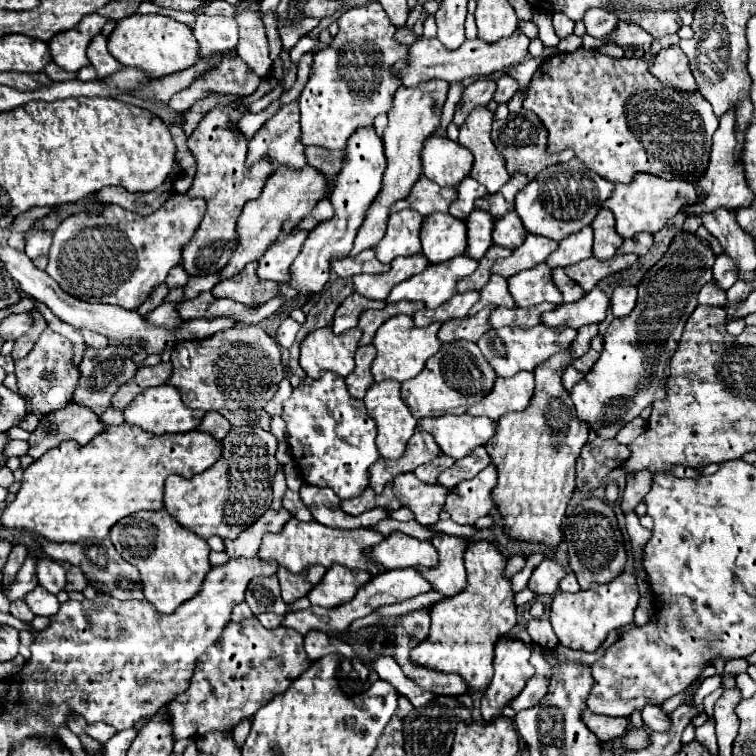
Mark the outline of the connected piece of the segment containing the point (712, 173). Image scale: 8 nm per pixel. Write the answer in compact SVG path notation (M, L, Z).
M735 108L725 112L719 118L719 128L713 134L713 150L711 150L711 162L707 166L707 172L701 176L697 182L699 190L705 194L701 202L684 208L682 211L686 216L699 216L701 213L710 213L717 208L727 208L727 210L737 210L743 206L749 206L753 202L753 192L749 192L749 184L745 184L745 168L741 168L741 158L735 156L735 144L737 144L737 134L735 134Z

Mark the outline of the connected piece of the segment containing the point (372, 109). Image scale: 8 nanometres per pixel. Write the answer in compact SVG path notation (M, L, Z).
M369 2L361 8L349 8L345 14L341 14L339 32L333 42L313 54L315 62L311 66L311 76L299 98L303 130L301 140L305 146L315 144L329 150L343 150L349 136L357 132L357 128L369 128L375 116L387 114L393 108L393 94L401 86L401 78L393 72L393 64L397 60L407 60L409 56L409 46L395 40L395 30L397 28L389 22L379 2Z

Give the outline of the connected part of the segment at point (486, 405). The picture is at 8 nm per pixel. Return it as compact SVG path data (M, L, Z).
M519 372L513 378L497 378L493 392L485 396L481 402L467 408L471 416L487 416L491 420L499 420L507 412L525 410L533 396L533 372Z

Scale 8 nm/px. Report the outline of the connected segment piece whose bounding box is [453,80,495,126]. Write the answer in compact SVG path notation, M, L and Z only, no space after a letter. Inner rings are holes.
M477 80L473 84L469 84L463 94L461 100L455 108L455 116L453 116L453 124L461 126L465 122L465 118L479 106L487 106L487 102L493 98L495 92L495 82L491 80Z

